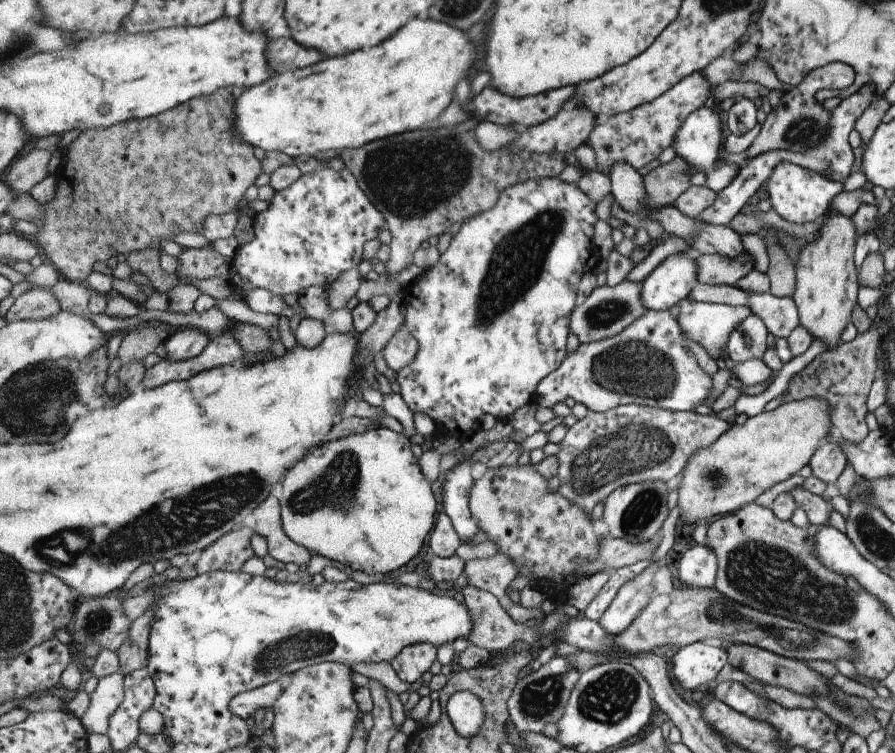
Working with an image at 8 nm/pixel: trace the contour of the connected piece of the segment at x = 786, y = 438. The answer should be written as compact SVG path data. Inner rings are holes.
M807 398L781 404L771 412L761 412L745 424L733 424L717 442L699 450L681 470L683 480L677 494L681 508L679 520L699 524L701 518L713 514L733 514L751 504L773 484L799 474L811 462L821 442L827 442L833 432L831 404L825 398Z

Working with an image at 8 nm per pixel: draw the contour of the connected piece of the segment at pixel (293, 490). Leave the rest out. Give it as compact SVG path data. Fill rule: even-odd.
M377 428L367 434L353 434L317 446L305 462L297 464L283 480L283 530L299 546L329 560L343 562L351 570L365 574L387 574L403 568L419 556L427 536L435 530L437 498L431 480L425 476L419 456L411 450L407 436L391 430Z

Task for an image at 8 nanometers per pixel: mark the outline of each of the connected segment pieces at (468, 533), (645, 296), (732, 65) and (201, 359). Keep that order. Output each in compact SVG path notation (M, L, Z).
M501 420L495 428L491 428L491 430L477 430L469 440L463 440L463 452L465 452L465 456L459 456L459 462L455 462L455 466L451 466L451 472L445 474L447 478L445 478L445 488L443 488L443 508L453 518L453 524L457 528L457 532L461 534L463 542L471 540L481 530L479 524L477 524L477 520L475 520L475 516L473 516L473 510L471 510L471 490L473 490L473 484L477 482L477 480L473 480L471 464L479 458L483 446L487 446L495 438L497 438L497 442L503 440L503 432L501 430L507 430L507 436L515 434L515 426L511 424L511 420Z
M677 252L663 260L641 282L641 302L647 312L667 312L671 306L685 300L697 284L697 260L693 258L693 252Z
M719 56L701 70L701 76L709 82L711 88L723 82L753 82L765 86L767 90L789 92L789 88L779 82L777 74L763 58L749 60L747 64L737 64L729 56Z
M225 330L223 334L217 334L213 342L207 346L207 350L193 358L193 360L167 360L163 358L159 364L147 370L147 376L143 380L143 388L155 390L159 386L165 386L169 382L183 382L197 374L209 372L213 368L221 366L241 366L245 348L237 344L237 338L233 336L233 330Z

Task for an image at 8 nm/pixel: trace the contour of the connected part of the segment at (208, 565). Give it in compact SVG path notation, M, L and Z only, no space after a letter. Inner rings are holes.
M241 528L213 546L209 546L203 554L201 560L197 562L195 570L199 576L203 574L213 574L213 572L239 572L243 564L253 558L253 548L251 548L251 538L255 530L251 528Z

